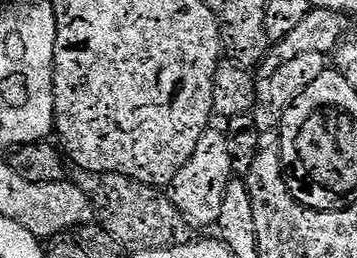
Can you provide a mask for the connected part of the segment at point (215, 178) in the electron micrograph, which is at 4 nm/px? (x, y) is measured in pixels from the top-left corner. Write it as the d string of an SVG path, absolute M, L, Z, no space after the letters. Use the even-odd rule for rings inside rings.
M208 129L204 132L192 157L168 184L170 200L176 205L178 211L193 223L195 228L196 226L213 228L217 224L220 209L224 209L224 195L235 174L227 132L222 129L214 130Z

